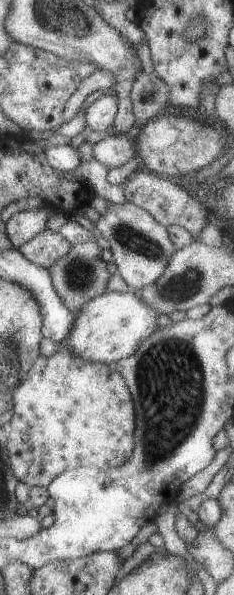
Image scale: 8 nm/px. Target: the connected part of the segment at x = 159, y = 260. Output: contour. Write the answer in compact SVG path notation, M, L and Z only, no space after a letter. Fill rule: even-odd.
M127 202L122 205L110 204L110 207L99 216L95 223L96 229L108 241L112 262L128 289L138 290L154 283L164 273L170 257L175 253L166 228L157 223L146 211Z

